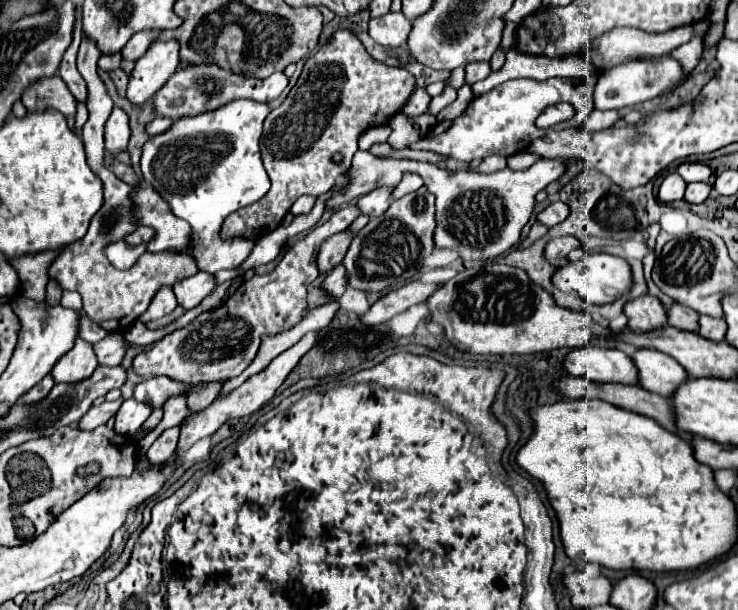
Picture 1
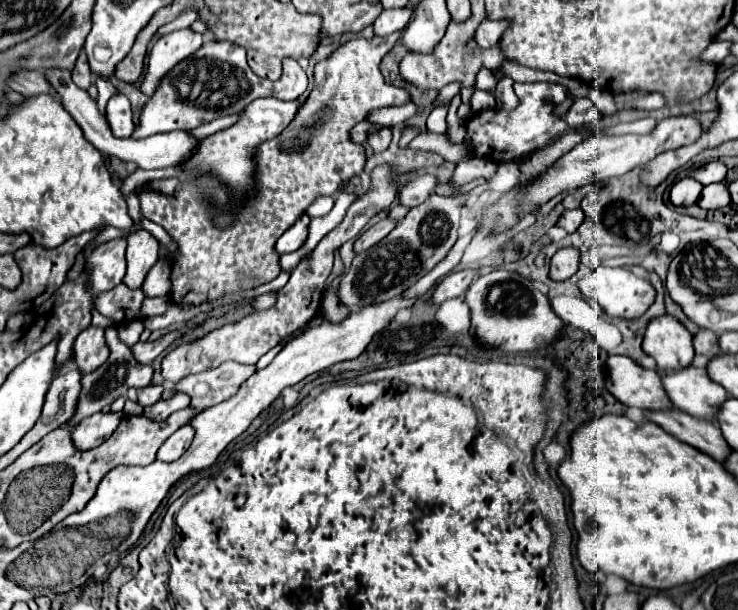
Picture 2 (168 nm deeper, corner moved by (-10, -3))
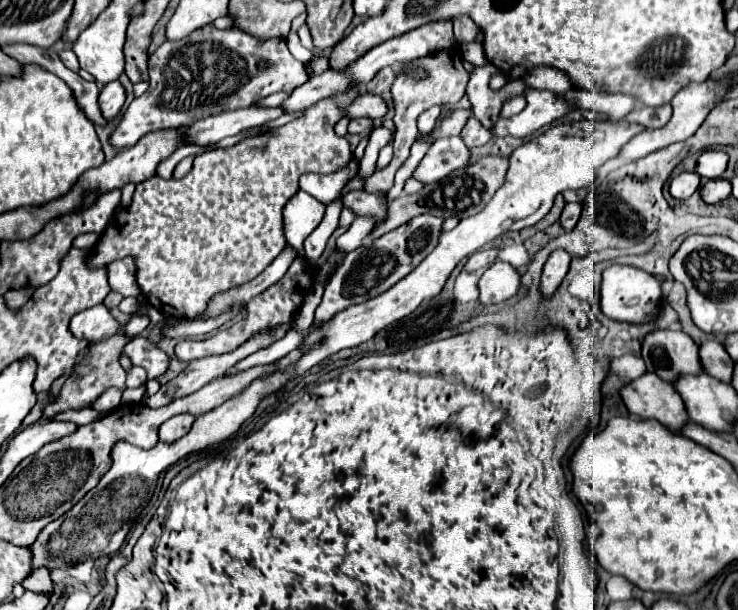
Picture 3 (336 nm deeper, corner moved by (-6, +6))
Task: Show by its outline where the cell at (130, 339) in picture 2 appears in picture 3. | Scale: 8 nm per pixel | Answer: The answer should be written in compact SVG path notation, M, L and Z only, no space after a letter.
M118 330L112 338L108 338L106 342L100 342L96 346L88 346L88 356L78 362L72 370L72 374L64 380L60 390L50 390L44 396L44 410L42 410L42 420L50 420L60 412L66 410L84 410L90 408L90 404L94 404L102 392L106 392L108 388L118 388L118 390L126 390L126 372L118 362L118 352L120 348L128 342L130 338L126 336L124 330Z

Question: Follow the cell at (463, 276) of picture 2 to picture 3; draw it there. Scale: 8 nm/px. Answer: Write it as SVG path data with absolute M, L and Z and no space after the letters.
M478 250L468 258L462 272L474 272L478 268L486 268L486 266L490 266L494 262L496 256L498 256L498 250Z

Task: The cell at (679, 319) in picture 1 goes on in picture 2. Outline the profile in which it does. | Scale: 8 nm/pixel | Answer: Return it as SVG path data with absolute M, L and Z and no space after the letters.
M702 329L698 335L694 335L694 349L698 355L704 355L706 359L712 359L716 357L716 353L722 353L718 345L718 335L708 329Z

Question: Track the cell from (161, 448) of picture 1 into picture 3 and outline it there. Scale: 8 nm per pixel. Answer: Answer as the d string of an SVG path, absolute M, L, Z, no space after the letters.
M178 414L178 416L170 418L170 420L166 420L160 426L160 442L172 444L172 442L180 440L182 436L186 436L190 432L192 422L194 422L192 414Z

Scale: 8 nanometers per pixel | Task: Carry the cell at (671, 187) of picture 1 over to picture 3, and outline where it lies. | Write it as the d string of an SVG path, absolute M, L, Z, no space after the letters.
M682 172L672 178L670 182L670 194L678 200L690 198L700 186L700 176L696 172Z

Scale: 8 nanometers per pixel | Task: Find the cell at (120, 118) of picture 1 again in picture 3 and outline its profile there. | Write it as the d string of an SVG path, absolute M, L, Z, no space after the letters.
M118 80L106 84L102 88L102 92L100 92L100 98L98 98L102 116L106 120L114 120L120 114L122 106L124 106L124 100L126 100L126 94L124 94L124 88L122 88L122 84Z

